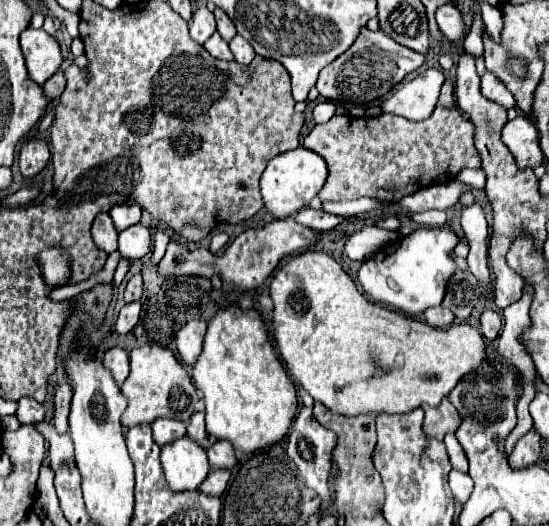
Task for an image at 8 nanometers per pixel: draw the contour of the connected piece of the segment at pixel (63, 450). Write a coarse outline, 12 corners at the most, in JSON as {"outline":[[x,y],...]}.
{"outline":[[51,422],[37,424],[49,442],[51,468],[73,460],[73,440]]}

